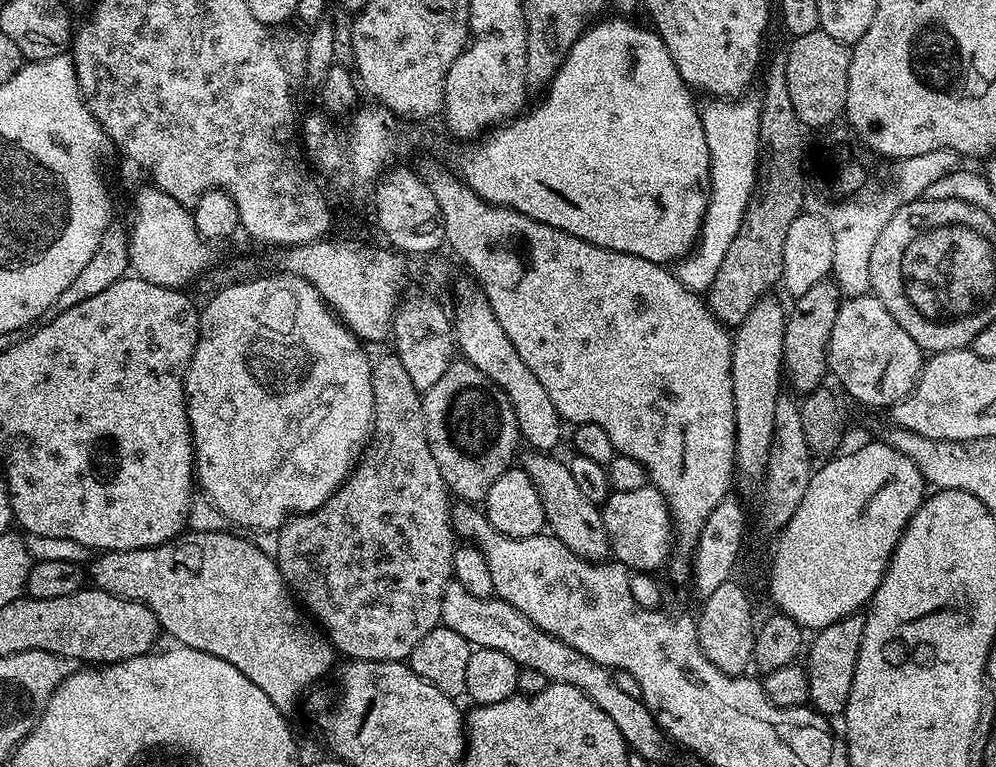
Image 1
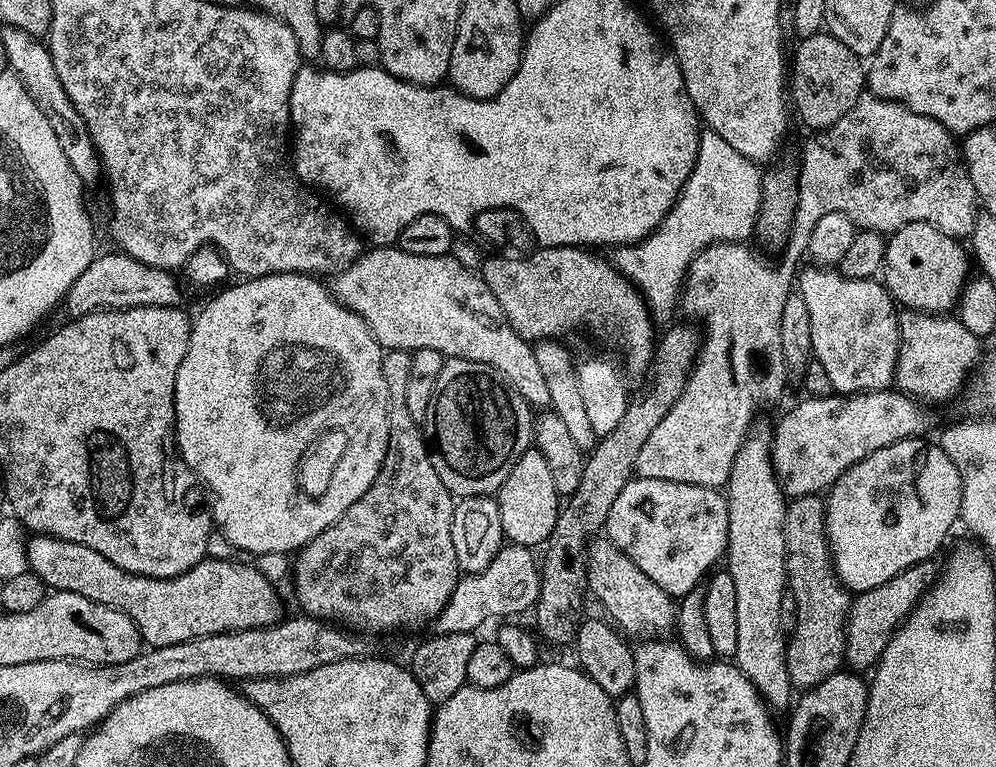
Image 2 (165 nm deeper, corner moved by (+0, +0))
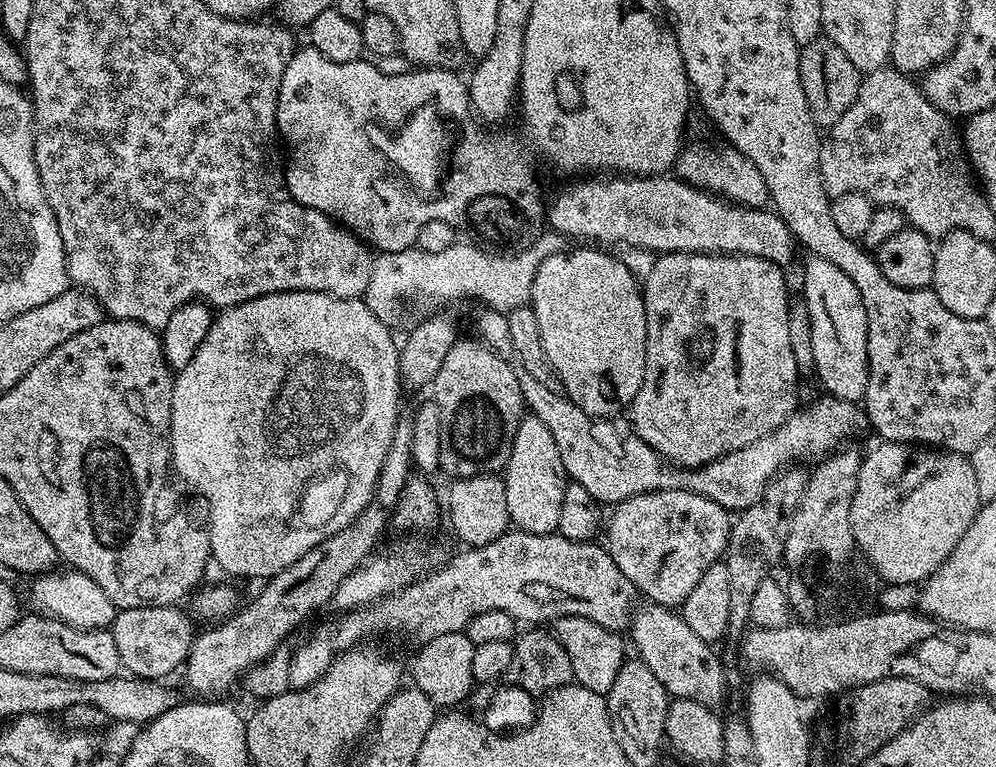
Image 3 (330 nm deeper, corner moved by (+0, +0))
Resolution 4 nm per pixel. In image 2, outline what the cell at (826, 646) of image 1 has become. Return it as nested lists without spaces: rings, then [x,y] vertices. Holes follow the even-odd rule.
[[[935,559],[924,560],[920,564],[894,574],[890,582],[882,582],[882,586],[874,586],[874,590],[855,593],[852,607],[848,609],[844,650],[844,664],[851,671],[864,674],[875,669],[876,661],[886,650],[890,638],[899,630],[904,619],[914,611],[920,599],[924,597],[924,593],[936,583],[938,579],[938,564],[936,563]]]

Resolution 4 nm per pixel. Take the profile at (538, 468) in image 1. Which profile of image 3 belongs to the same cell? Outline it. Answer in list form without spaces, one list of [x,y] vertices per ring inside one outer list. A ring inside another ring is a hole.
[[[641,603],[632,613],[631,632],[630,644],[636,647],[635,655],[654,670],[654,678],[662,682],[669,697],[694,699],[709,706],[723,702],[724,691],[728,692],[730,687],[721,657],[713,645],[690,630],[679,611],[661,604]]]

